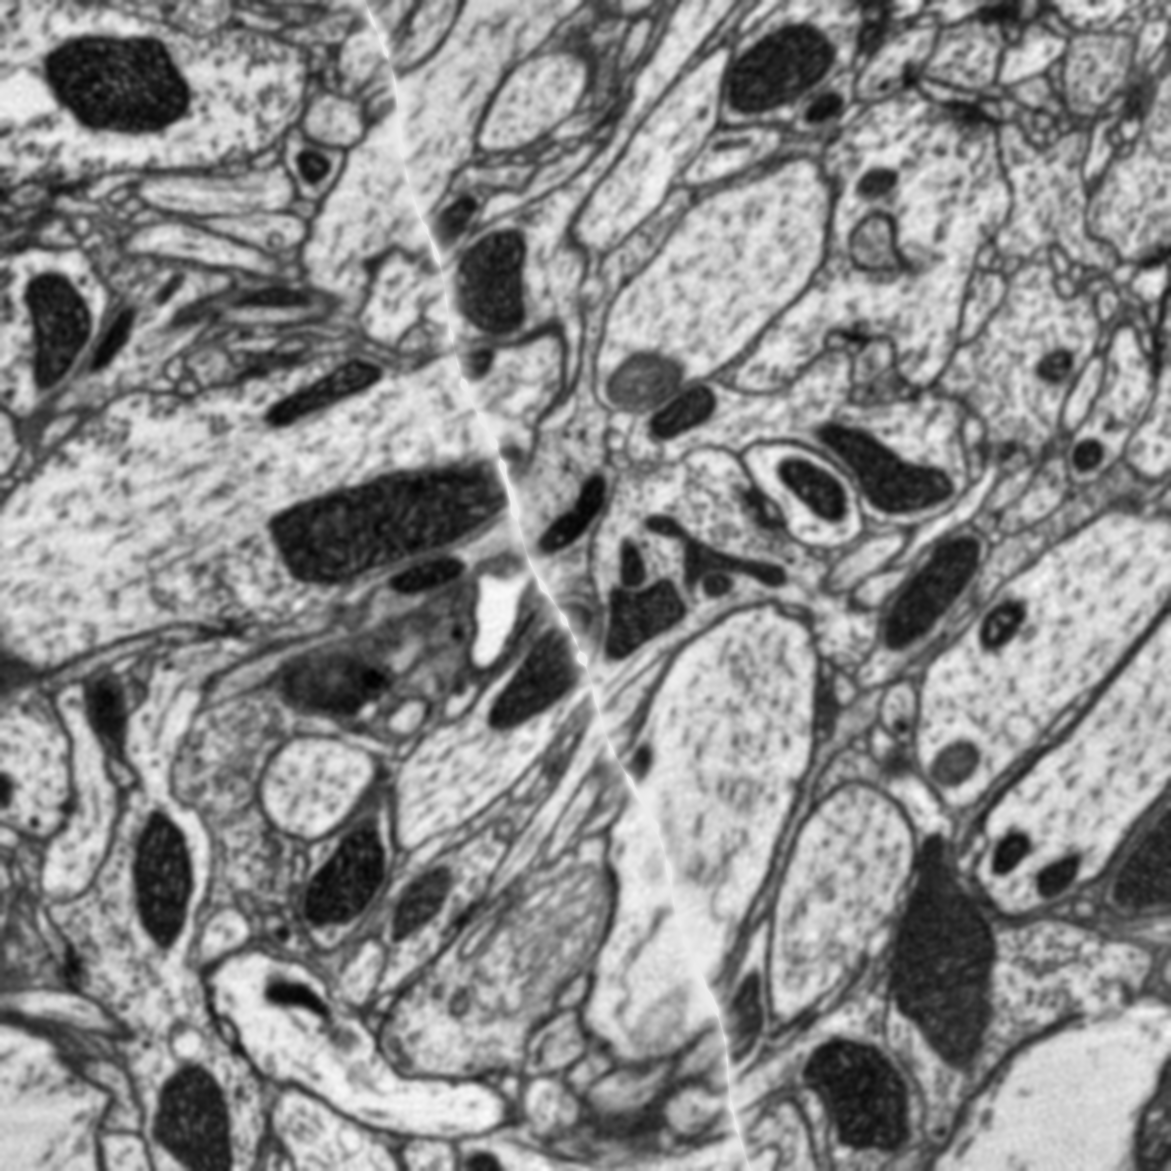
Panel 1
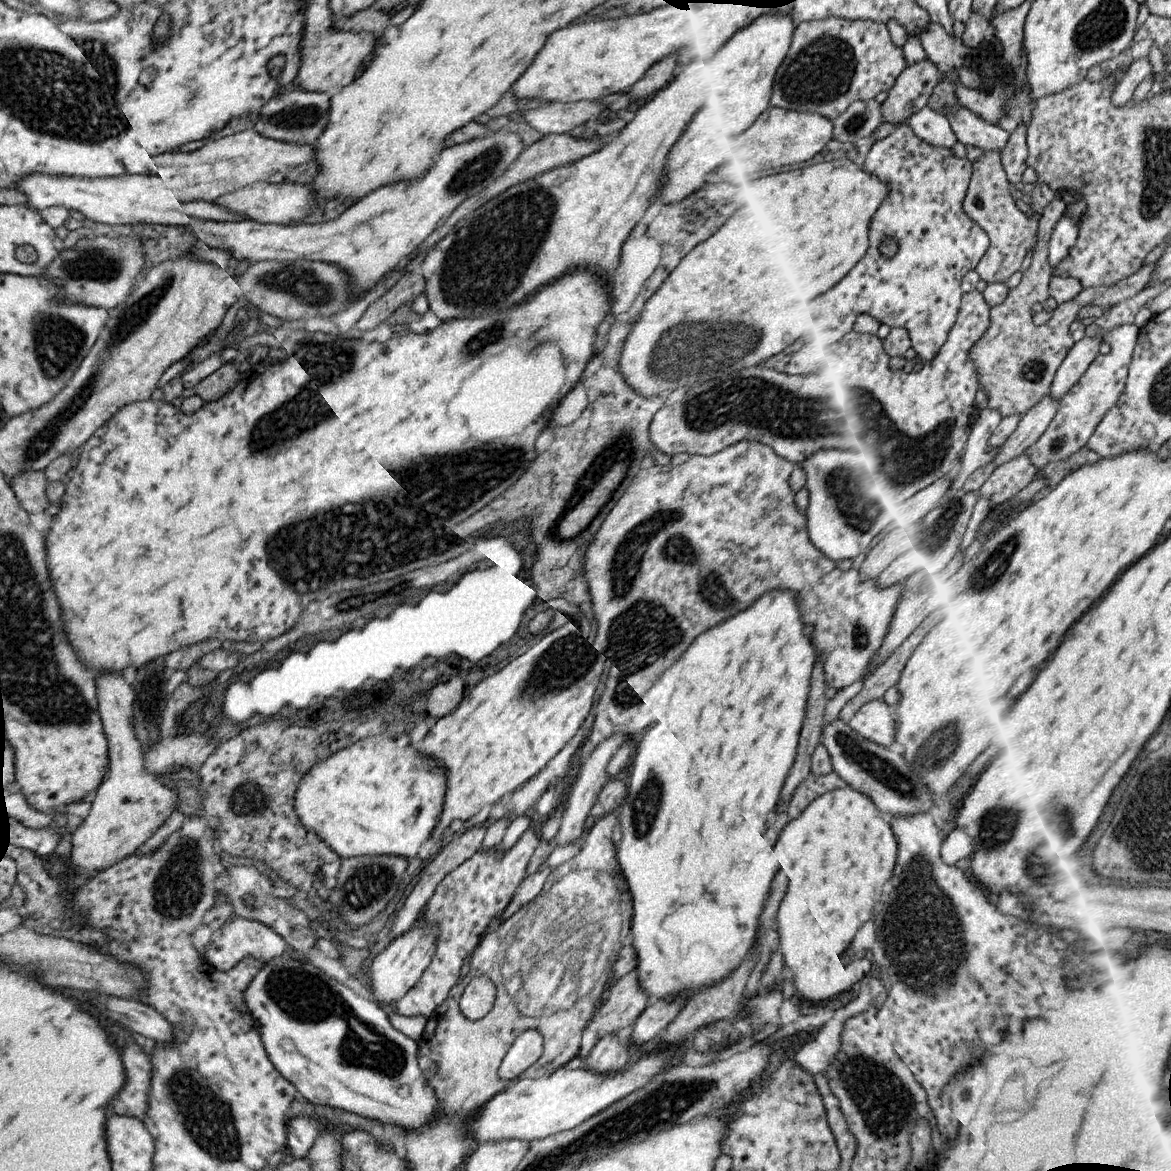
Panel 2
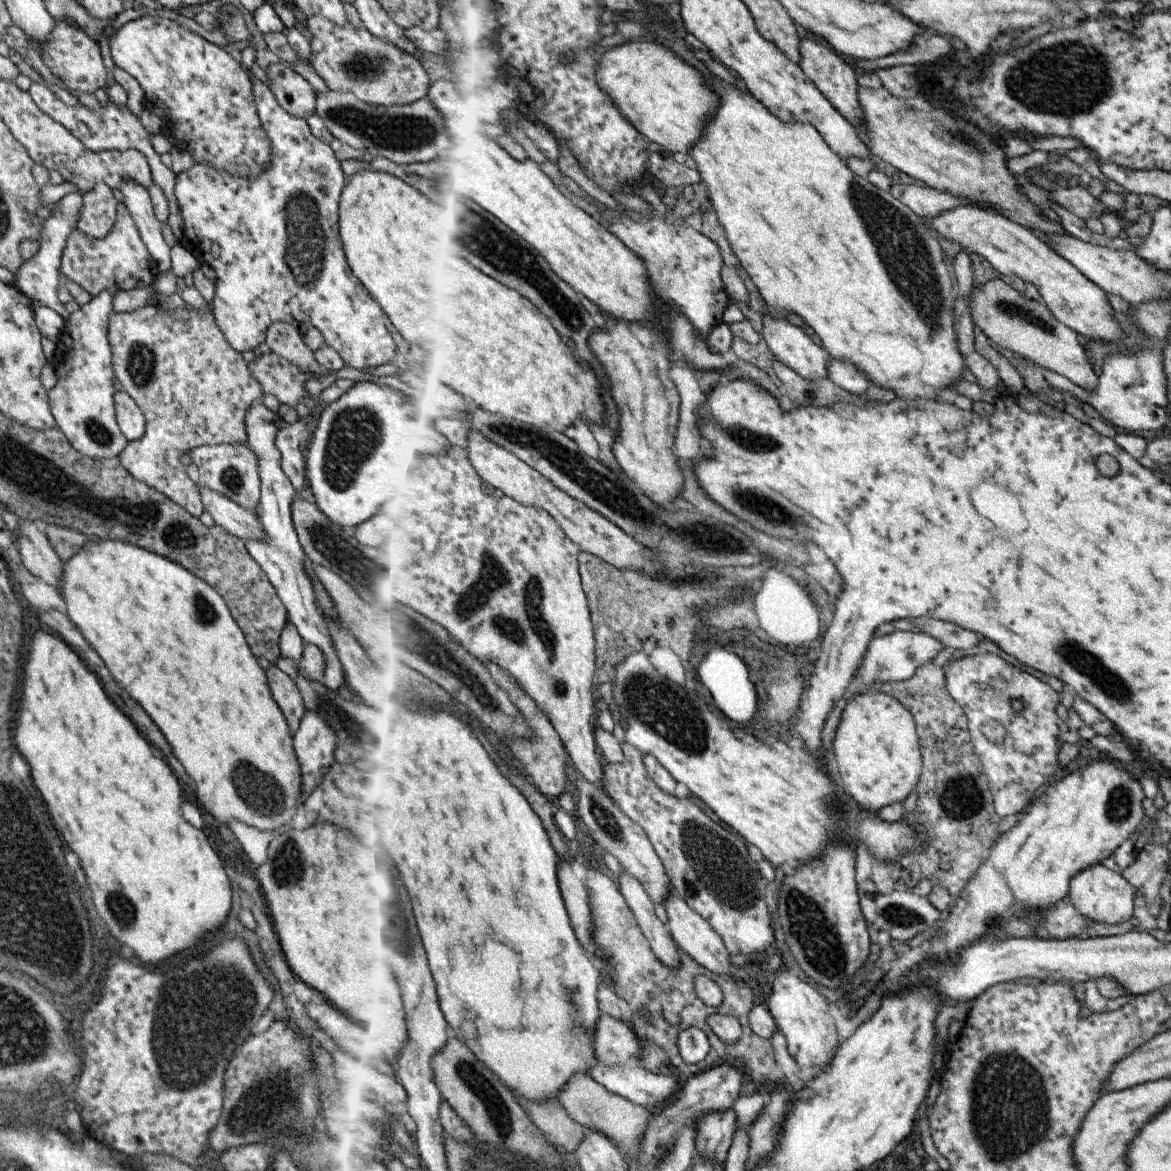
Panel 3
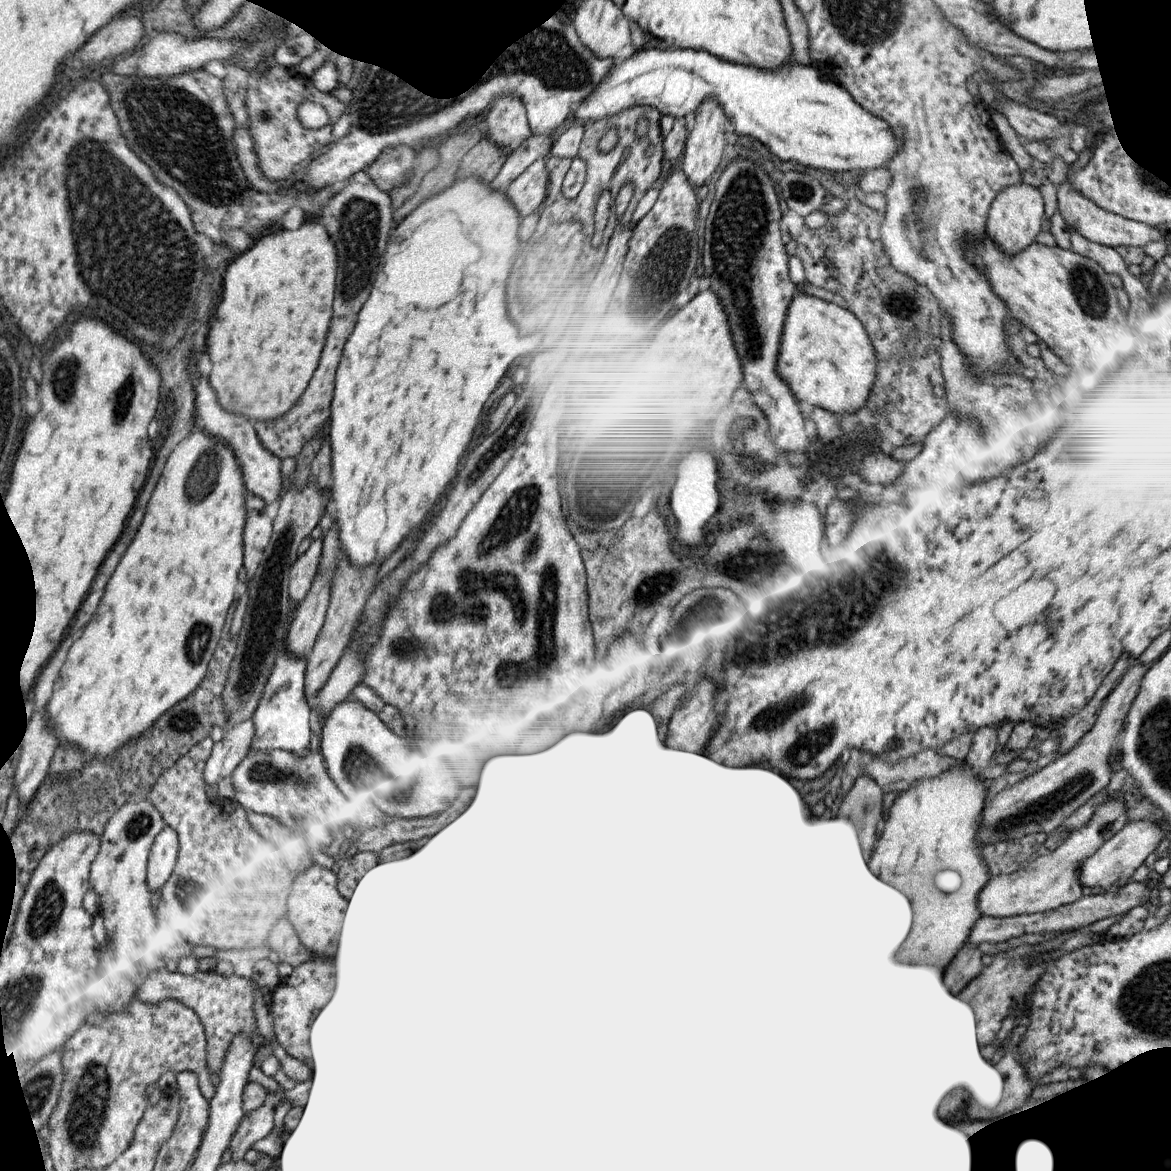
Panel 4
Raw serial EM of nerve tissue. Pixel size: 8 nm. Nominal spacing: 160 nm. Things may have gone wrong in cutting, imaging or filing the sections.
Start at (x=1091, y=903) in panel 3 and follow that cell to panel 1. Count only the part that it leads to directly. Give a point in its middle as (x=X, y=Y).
(x=71, y=863)

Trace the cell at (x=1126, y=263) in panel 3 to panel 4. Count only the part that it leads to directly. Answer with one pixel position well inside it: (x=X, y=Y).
(x=1112, y=862)

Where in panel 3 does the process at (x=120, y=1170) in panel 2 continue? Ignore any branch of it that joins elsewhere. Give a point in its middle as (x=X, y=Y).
(x=1097, y=1148)

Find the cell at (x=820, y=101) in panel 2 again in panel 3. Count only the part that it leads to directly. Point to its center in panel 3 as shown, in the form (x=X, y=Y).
(x=349, y=59)

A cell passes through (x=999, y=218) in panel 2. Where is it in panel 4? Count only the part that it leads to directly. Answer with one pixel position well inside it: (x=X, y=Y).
(x=225, y=1003)

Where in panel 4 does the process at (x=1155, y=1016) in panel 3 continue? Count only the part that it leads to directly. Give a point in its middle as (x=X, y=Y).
(x=872, y=25)

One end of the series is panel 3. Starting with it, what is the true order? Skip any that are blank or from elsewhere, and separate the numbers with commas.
3, 4, 1, 2

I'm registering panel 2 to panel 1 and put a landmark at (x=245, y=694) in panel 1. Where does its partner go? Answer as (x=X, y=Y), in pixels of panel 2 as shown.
(x=268, y=707)

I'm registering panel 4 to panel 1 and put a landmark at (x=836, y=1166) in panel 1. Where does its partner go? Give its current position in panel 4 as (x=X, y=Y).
(x=224, y=86)

